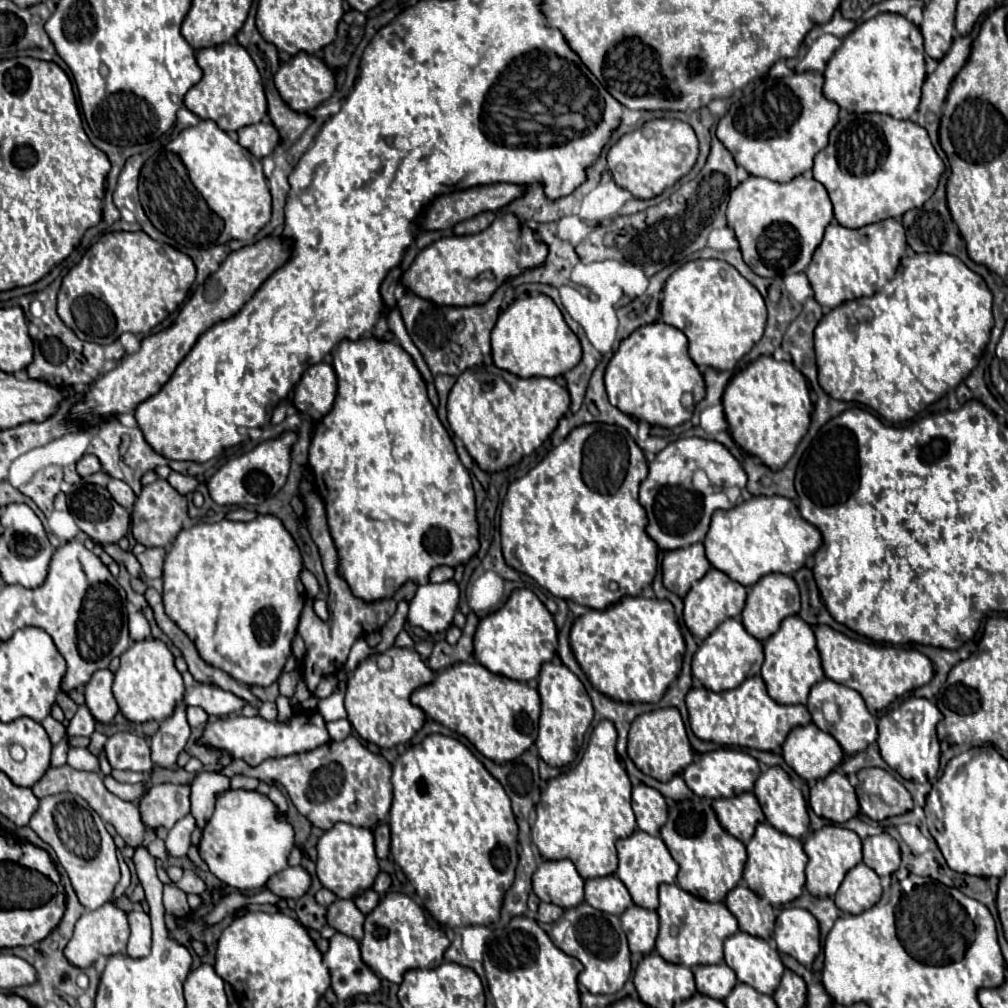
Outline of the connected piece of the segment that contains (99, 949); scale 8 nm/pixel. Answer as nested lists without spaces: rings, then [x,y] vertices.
[[[106,902],[98,910],[90,910],[90,912],[84,912],[80,916],[80,920],[76,922],[76,928],[74,928],[74,936],[70,938],[70,942],[64,948],[64,956],[66,956],[66,960],[72,966],[76,966],[76,968],[88,968],[100,956],[122,954],[126,950],[126,944],[128,944],[128,936],[130,936],[128,916],[122,910],[118,910],[116,904]]]

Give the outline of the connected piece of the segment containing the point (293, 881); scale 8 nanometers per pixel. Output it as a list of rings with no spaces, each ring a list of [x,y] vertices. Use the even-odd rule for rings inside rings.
[[[288,866],[282,872],[274,874],[266,886],[270,892],[274,892],[280,898],[292,898],[298,900],[300,896],[306,894],[306,890],[310,888],[310,876],[302,866]]]

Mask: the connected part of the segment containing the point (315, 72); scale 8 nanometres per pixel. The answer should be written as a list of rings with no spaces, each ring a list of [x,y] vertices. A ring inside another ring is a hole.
[[[300,52],[288,64],[282,64],[278,74],[274,76],[274,84],[276,84],[276,90],[278,90],[280,98],[294,112],[302,112],[302,114],[310,112],[316,106],[320,106],[322,102],[326,102],[336,88],[334,72],[320,58],[316,58],[312,54],[306,54],[306,52]]]

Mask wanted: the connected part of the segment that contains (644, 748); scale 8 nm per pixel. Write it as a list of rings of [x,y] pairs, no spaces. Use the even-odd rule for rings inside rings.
[[[664,708],[664,710],[640,714],[632,722],[628,734],[628,756],[632,758],[638,770],[660,782],[668,782],[670,778],[680,774],[694,758],[694,750],[688,742],[688,734],[680,712],[676,708]]]

